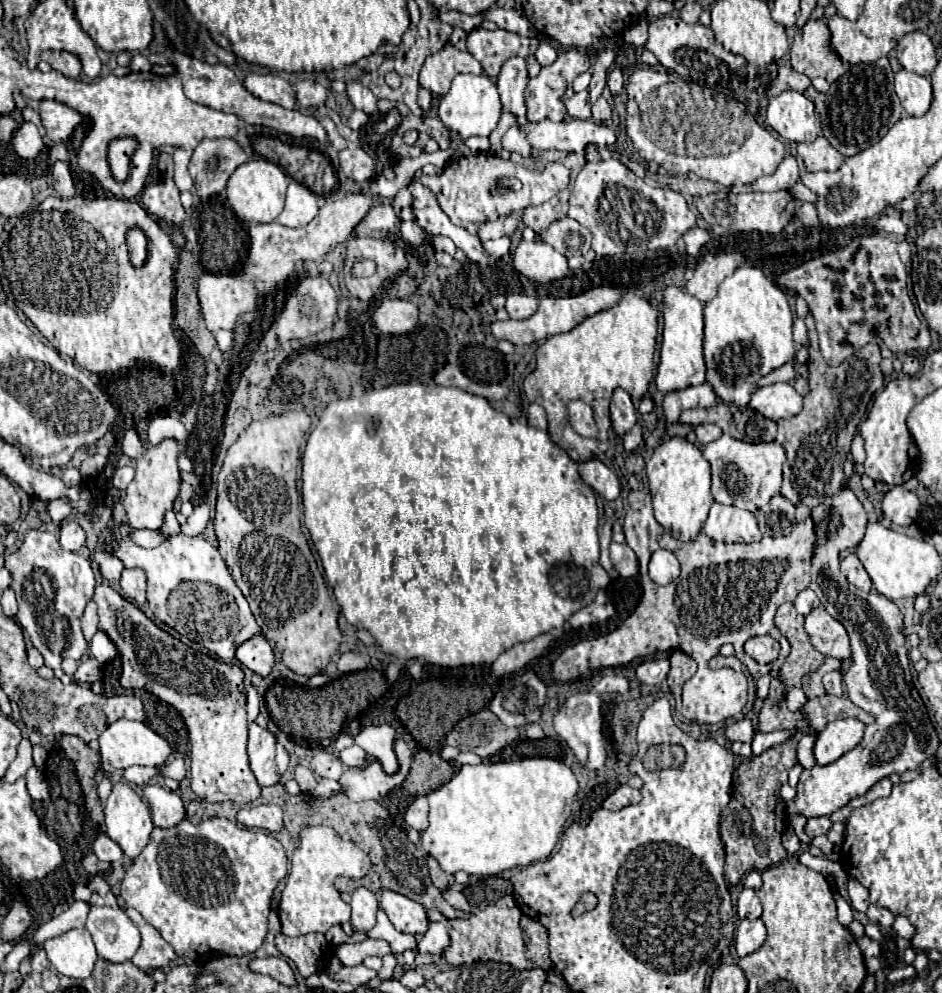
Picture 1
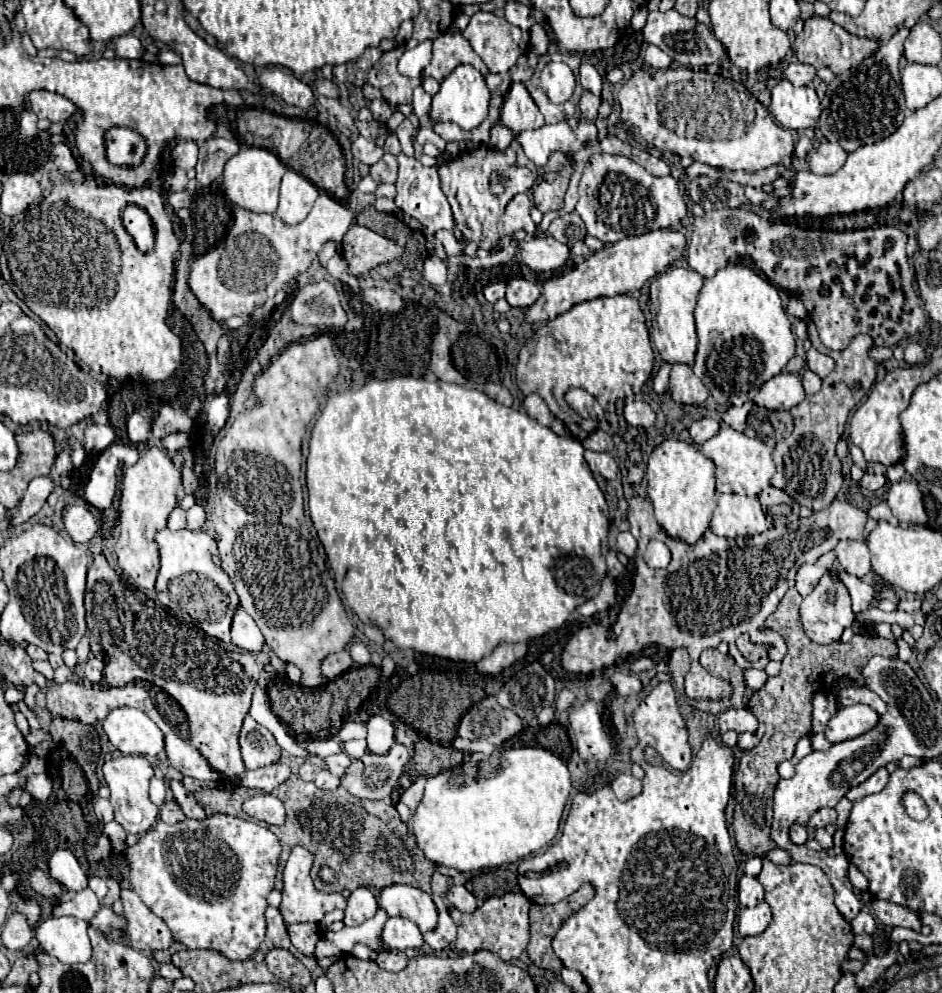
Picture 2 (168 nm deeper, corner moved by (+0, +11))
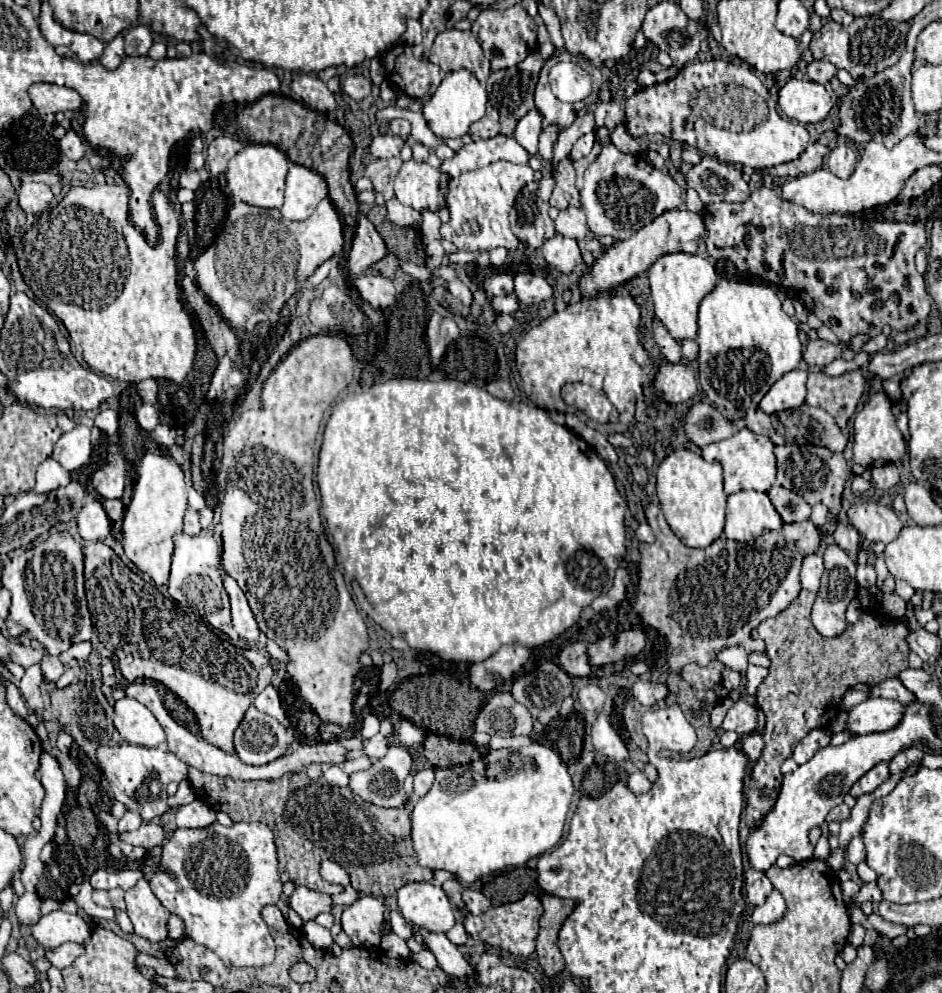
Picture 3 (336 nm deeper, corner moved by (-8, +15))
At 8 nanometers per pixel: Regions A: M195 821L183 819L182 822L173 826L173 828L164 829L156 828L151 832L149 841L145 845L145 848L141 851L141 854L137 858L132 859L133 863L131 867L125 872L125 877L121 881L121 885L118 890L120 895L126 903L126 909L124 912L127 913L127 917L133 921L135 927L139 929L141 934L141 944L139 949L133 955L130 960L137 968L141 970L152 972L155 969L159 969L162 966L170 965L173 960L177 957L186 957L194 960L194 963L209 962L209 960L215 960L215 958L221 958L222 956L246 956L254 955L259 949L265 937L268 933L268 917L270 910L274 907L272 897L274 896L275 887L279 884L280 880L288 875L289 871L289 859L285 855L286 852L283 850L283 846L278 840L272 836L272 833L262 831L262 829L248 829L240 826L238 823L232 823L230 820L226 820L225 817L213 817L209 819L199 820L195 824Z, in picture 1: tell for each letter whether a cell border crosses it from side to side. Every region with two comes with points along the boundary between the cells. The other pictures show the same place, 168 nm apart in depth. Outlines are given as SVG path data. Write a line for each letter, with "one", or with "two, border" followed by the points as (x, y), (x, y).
A: two, border (126, 907), (132, 907), (150, 923), (178, 956)

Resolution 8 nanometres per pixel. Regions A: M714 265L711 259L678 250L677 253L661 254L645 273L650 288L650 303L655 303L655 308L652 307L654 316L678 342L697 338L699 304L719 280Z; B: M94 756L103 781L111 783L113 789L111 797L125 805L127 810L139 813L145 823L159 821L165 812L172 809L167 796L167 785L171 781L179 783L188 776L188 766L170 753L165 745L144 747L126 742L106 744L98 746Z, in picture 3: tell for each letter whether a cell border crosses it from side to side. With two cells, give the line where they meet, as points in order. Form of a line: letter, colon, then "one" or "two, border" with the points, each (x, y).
A: one
B: one

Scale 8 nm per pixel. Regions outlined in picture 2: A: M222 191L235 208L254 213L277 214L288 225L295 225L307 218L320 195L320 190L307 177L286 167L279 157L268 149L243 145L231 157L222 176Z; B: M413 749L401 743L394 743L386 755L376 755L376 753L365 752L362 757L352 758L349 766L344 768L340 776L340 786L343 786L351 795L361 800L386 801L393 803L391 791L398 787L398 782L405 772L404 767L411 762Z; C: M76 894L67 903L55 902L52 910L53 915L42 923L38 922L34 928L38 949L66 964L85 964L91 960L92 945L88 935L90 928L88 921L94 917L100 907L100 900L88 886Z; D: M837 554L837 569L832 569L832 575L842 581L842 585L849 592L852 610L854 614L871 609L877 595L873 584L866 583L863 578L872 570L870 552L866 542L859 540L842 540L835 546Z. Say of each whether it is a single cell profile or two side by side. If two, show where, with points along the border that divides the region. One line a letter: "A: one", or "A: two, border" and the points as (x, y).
A: two, border (287, 167), (281, 177), (275, 213)
B: one
C: two, border (52, 916), (71, 915), (87, 921)
D: two, border (837, 569), (839, 568), (862, 579)

